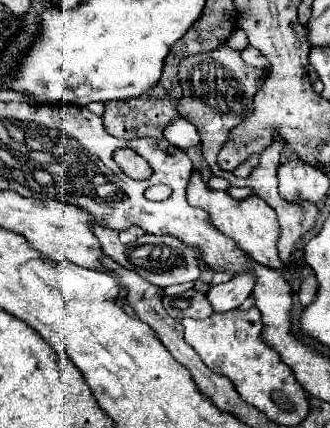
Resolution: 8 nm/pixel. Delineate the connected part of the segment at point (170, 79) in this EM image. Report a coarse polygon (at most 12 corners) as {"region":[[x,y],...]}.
{"region":[[178,52],[140,98],[106,102],[116,138],[164,138],[178,118]]}

